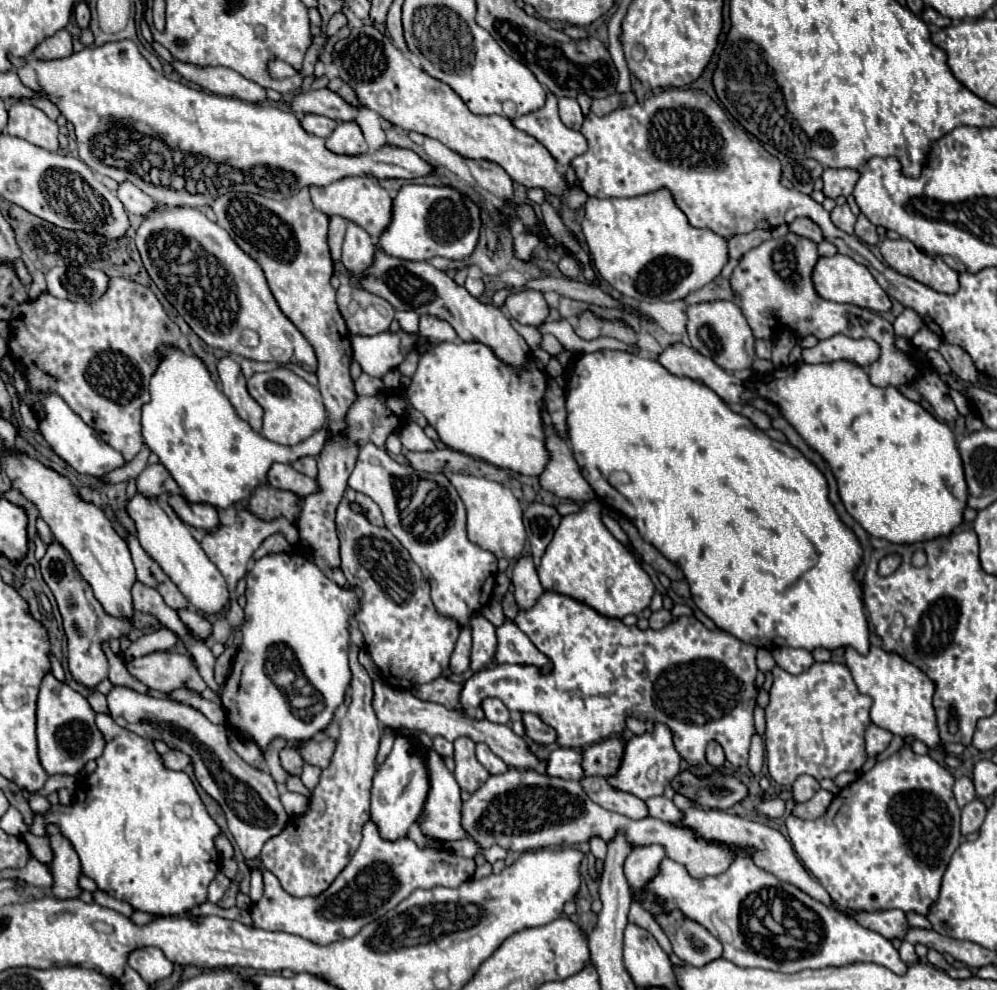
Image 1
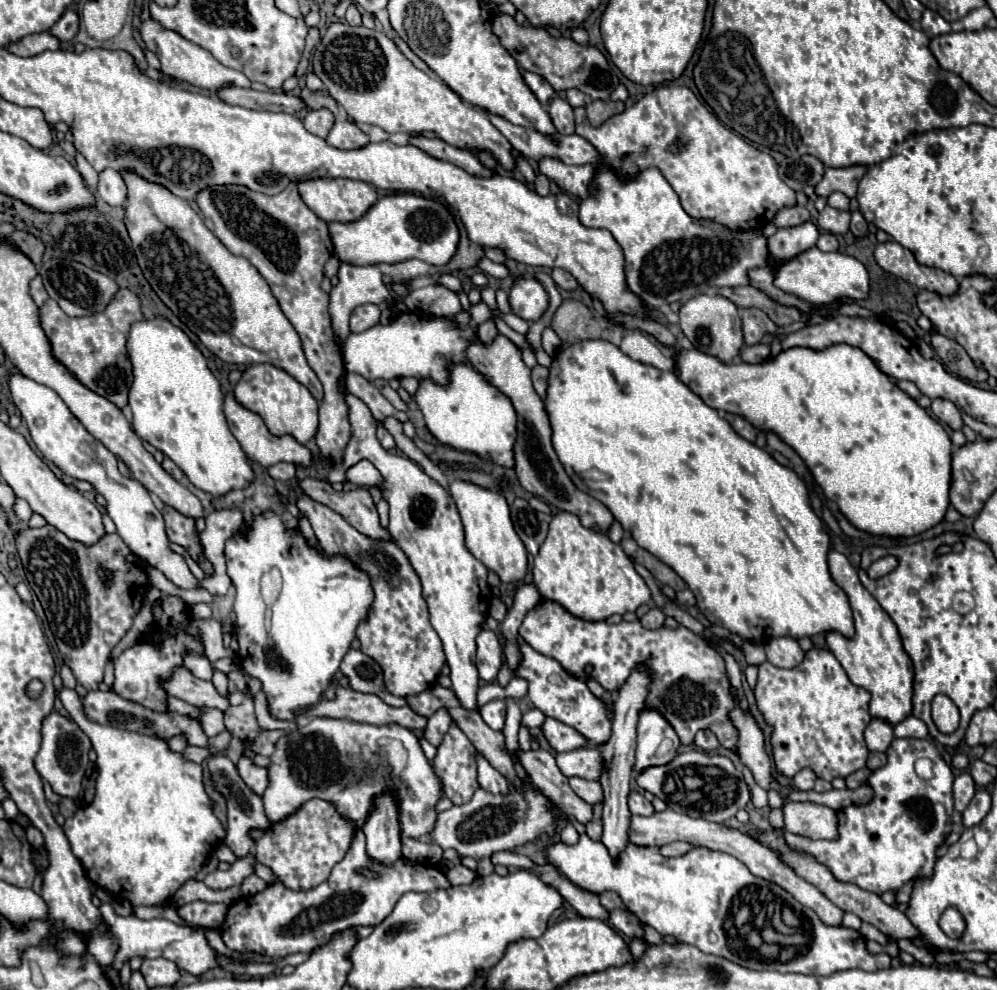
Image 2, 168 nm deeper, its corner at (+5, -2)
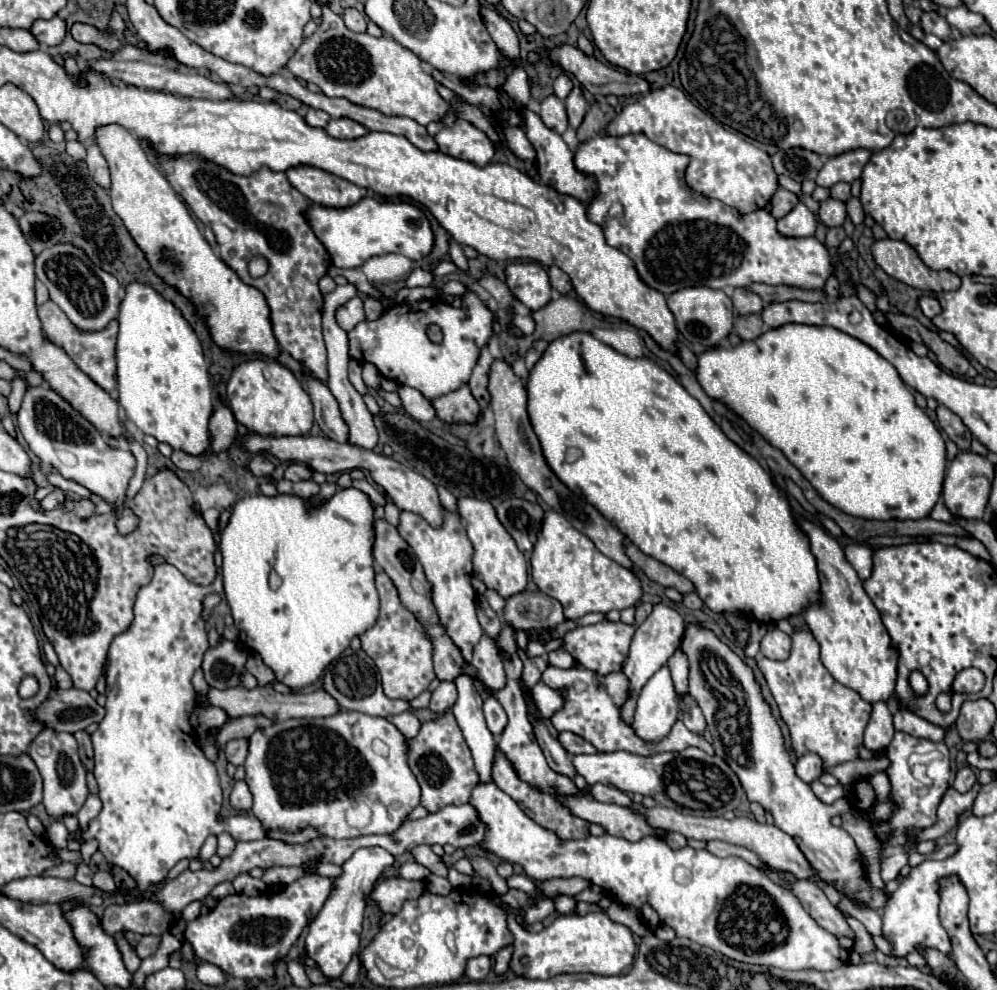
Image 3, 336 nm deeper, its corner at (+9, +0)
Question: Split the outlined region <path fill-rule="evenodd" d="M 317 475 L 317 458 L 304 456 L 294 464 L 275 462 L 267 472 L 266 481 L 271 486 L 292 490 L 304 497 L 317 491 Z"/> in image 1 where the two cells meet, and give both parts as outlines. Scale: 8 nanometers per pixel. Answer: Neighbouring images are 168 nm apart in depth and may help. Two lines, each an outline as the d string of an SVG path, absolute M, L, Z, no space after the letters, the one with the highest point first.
M304 456L304 458L299 458L294 464L291 464L291 466L311 479L316 479L316 476L318 475L318 463L316 457Z
M275 462L267 472L266 481L271 486L283 490L292 490L302 497L309 496L313 491L317 491L316 479L301 474L291 464L286 463Z

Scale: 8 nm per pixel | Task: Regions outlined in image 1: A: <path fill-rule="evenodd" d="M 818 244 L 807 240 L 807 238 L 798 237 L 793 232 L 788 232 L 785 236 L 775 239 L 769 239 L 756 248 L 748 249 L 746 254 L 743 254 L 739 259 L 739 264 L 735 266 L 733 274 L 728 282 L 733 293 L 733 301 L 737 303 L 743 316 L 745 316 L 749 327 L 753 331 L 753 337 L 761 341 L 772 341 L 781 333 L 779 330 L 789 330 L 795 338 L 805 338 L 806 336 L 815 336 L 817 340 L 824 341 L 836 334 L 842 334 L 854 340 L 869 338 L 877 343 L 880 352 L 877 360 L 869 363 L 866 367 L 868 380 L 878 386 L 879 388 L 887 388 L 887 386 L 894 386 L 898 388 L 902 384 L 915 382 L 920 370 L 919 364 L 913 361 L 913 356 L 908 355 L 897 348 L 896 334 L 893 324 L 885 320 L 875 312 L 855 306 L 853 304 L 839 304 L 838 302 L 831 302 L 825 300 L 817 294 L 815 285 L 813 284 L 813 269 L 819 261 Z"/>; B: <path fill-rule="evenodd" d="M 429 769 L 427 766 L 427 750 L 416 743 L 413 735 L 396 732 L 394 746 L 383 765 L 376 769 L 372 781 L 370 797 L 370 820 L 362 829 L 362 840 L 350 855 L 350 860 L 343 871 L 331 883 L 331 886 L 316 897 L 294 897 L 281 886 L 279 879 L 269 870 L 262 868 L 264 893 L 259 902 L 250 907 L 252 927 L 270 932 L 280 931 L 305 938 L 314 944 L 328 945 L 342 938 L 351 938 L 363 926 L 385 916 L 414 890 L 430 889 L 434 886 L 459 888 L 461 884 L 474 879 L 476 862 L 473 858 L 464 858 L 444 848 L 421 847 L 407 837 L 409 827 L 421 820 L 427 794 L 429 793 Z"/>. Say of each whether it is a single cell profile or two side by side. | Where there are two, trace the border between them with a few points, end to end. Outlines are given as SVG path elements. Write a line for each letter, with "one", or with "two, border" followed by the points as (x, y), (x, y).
A: one
B: two, border (370, 819), (376, 824), (379, 832), (384, 837), (389, 839), (406, 837)

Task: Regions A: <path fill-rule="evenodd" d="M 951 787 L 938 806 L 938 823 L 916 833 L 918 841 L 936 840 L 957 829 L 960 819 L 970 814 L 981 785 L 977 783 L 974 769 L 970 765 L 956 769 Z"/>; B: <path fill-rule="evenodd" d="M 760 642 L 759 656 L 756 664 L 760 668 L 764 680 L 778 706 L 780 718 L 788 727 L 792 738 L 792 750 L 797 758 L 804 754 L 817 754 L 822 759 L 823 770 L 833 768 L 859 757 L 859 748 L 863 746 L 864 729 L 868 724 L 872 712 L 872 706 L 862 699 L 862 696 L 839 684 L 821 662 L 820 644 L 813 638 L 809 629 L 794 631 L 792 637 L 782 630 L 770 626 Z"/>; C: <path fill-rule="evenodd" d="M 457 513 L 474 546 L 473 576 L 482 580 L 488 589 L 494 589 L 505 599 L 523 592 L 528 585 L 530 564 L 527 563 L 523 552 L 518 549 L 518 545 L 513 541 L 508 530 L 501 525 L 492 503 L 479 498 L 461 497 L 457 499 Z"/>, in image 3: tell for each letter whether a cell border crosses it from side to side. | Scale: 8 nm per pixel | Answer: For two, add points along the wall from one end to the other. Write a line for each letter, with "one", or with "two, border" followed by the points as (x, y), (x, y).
A: two, border (976, 782), (965, 792), (951, 787)
B: two, border (791, 637), (787, 658), (777, 660), (759, 655)
C: one

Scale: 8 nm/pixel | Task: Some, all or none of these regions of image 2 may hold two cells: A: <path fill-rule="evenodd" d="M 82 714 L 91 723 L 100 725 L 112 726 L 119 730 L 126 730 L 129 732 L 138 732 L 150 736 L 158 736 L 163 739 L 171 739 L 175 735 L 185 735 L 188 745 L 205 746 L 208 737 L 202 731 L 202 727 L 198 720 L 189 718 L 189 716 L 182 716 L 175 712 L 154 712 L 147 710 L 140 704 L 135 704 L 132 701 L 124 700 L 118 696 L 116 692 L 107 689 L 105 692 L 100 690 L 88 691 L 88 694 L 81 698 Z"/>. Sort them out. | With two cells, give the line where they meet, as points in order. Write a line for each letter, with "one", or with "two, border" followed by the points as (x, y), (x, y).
A: one

